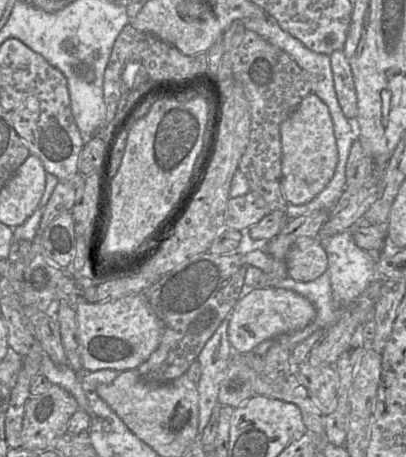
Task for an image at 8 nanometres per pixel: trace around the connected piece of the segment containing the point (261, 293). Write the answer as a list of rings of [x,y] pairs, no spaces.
[[[277,287],[247,288],[230,312],[228,339],[235,353],[250,353],[264,340],[303,329],[315,316],[314,305],[294,291]]]

